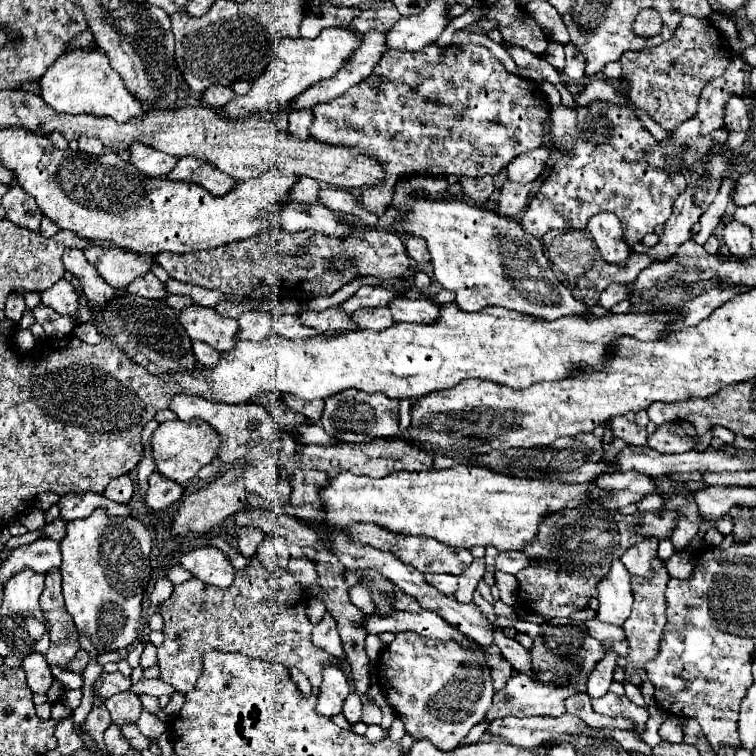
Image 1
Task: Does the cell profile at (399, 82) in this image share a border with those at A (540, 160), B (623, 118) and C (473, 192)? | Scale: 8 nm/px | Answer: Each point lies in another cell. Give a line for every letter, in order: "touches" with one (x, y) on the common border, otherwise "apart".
A: touches (522, 153)
B: touches (549, 114)
C: touches (476, 177)

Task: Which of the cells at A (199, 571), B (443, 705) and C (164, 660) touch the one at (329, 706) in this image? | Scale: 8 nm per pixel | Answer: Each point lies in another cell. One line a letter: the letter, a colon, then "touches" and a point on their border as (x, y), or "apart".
A: apart
B: apart
C: touches (342, 670)

